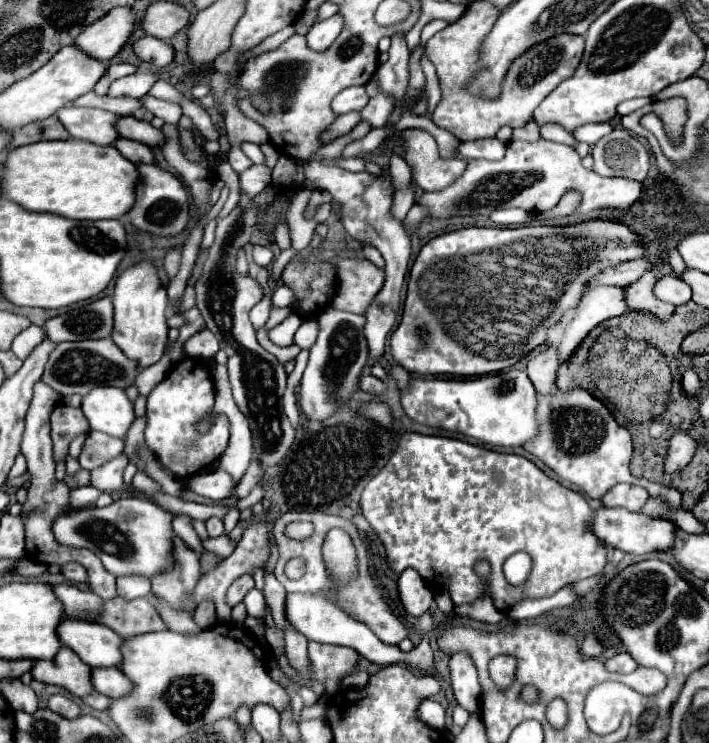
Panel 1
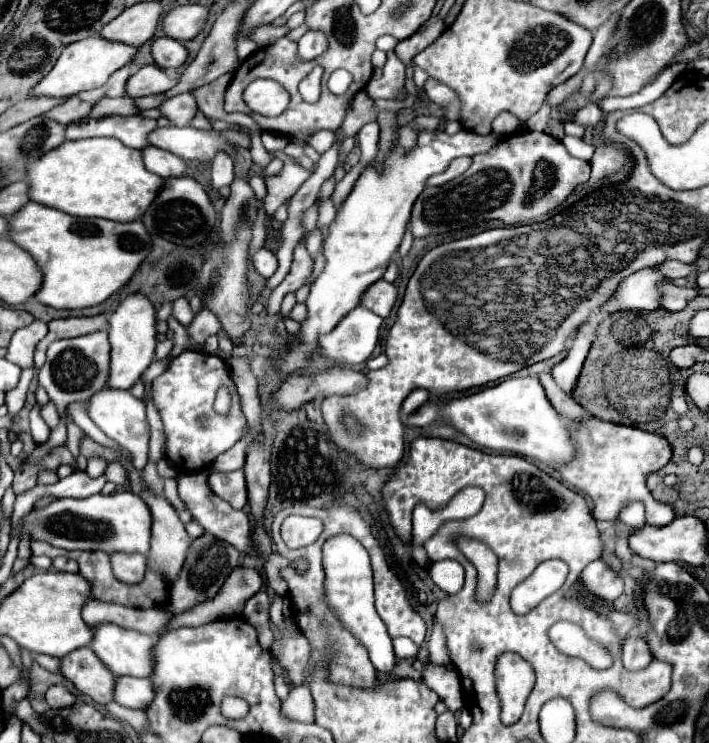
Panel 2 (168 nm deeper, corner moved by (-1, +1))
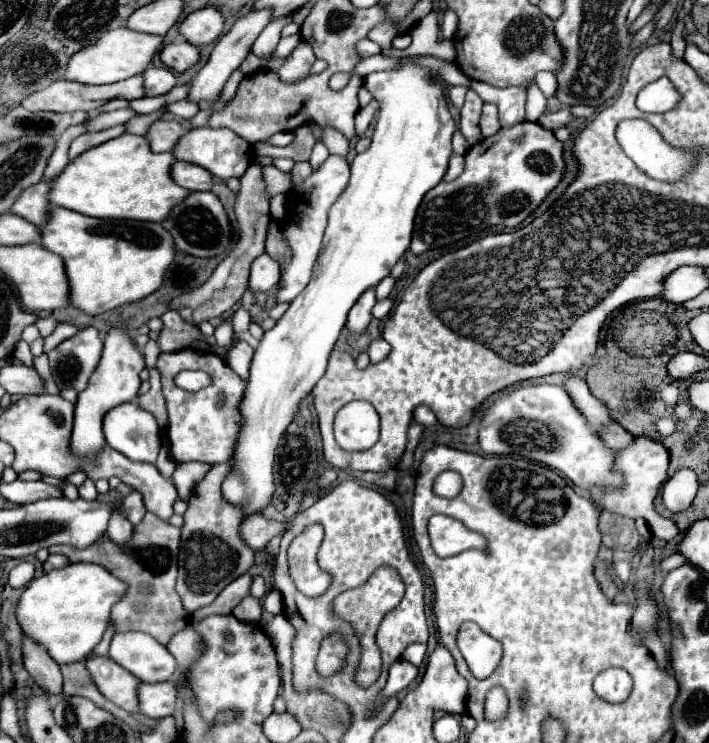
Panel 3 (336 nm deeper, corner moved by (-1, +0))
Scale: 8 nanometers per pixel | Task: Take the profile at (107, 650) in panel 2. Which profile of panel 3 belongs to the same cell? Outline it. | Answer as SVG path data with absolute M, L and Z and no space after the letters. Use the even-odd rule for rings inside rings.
M147 633L113 635L109 657L145 683L169 681L177 671L175 657Z

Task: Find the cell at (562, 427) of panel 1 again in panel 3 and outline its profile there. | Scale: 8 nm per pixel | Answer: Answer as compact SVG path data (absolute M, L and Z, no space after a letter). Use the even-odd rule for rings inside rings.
M637 437L631 447L623 449L617 453L617 459L615 459L615 465L619 467L619 471L623 471L623 477L625 477L625 487L623 491L613 491L611 495L599 495L599 491L591 491L595 503L601 507L601 509L607 509L611 513L619 513L619 515L627 515L627 517L641 517L647 521L653 537L657 539L663 539L663 541L671 541L679 529L677 525L671 521L671 519L665 519L661 515L657 515L655 511L655 497L659 493L659 487L661 483L667 479L667 467L669 467L669 453L667 449L653 441L653 439L647 439L647 437Z

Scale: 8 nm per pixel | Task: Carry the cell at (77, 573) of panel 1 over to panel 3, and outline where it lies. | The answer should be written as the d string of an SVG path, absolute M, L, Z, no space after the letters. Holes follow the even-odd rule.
M49 555L49 559L43 563L43 571L49 573L49 571L53 571L53 569L65 567L67 563L69 563L69 559L67 559L65 555Z

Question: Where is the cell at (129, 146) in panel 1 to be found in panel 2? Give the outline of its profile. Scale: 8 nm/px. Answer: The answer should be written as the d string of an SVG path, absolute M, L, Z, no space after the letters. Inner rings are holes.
M147 146L147 150L145 148L141 150L141 154L143 154L145 168L155 172L161 178L183 176L185 174L185 162L171 152L165 152L165 150L155 148L155 146Z

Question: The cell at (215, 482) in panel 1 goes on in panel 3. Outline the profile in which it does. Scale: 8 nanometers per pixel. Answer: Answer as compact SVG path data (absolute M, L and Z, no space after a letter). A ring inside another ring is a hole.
M229 463L213 465L187 499L187 511L183 515L185 525L181 527L181 543L179 543L179 577L175 587L187 613L193 613L213 603L213 599L231 581L247 573L255 563L255 551L249 545L245 545L239 533L241 525L239 507L229 505L221 497L221 483L229 469L231 469Z

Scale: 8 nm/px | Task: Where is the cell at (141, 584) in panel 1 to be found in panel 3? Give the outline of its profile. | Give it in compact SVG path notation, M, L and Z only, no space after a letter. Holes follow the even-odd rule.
M115 507L115 511L111 513L109 519L109 527L107 527L107 535L111 541L115 541L117 545L125 545L127 539L131 537L133 525L129 523L129 519L125 519L125 515L119 511L119 507Z

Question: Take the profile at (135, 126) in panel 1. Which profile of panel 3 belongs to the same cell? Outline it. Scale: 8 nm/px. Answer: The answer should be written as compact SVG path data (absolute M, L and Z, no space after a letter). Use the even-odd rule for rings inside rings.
M211 127L193 129L179 141L179 147L175 147L173 153L179 161L195 163L195 165L211 171L215 177L219 177L223 181L227 181L231 177L241 177L247 171L247 167L253 163L251 145L245 139L241 139L237 133L233 133L231 129L211 129Z

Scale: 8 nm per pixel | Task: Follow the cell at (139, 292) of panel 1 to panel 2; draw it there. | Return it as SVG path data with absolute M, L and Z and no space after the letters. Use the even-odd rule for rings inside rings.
M129 294L119 302L115 312L109 316L109 342L111 342L111 382L107 386L117 386L129 390L147 366L155 360L157 348L157 308L153 302L141 294Z

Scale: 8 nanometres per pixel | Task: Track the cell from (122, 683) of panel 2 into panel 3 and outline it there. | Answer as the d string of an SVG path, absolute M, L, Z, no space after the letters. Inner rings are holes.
M171 681L165 683L143 683L139 687L141 713L153 719L163 719L175 713L177 687Z

